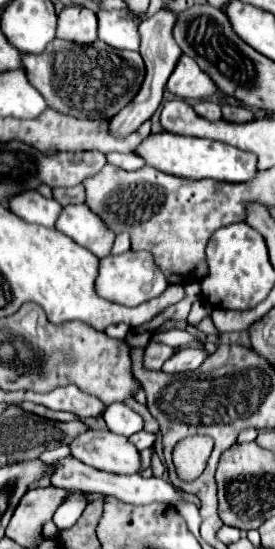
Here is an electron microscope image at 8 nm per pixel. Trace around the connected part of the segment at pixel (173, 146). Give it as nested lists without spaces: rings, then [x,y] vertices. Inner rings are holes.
[[[150,134],[136,150],[148,166],[162,170],[166,174],[182,176],[182,178],[214,178],[222,182],[246,182],[252,180],[258,174],[258,156],[252,152],[242,152],[230,144],[222,144],[216,140],[206,140],[206,138],[192,138],[192,136],[180,136],[180,134]]]

